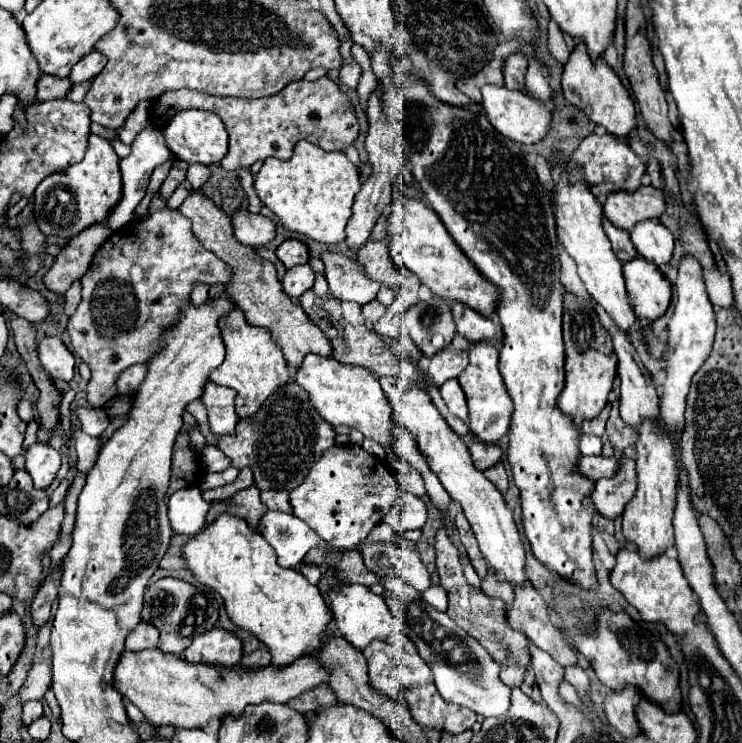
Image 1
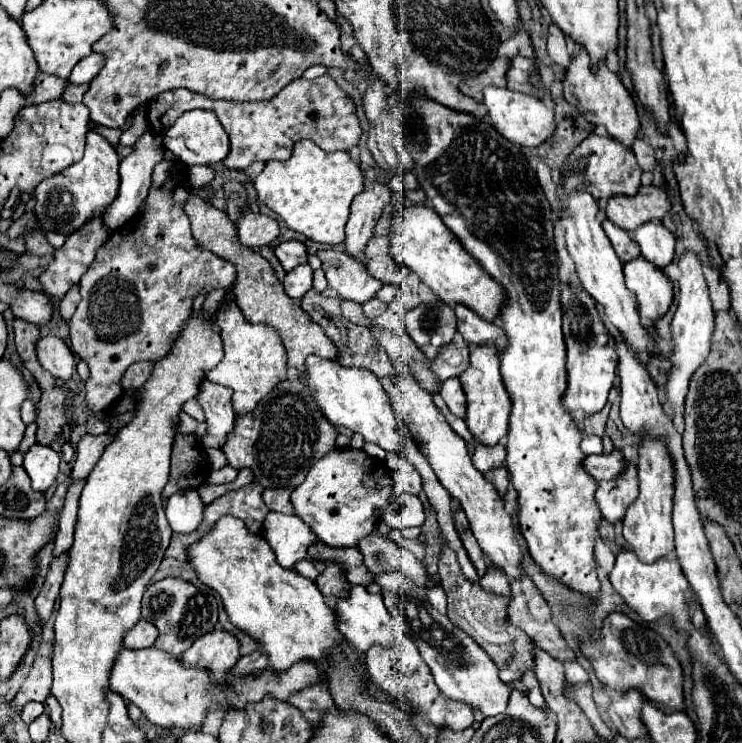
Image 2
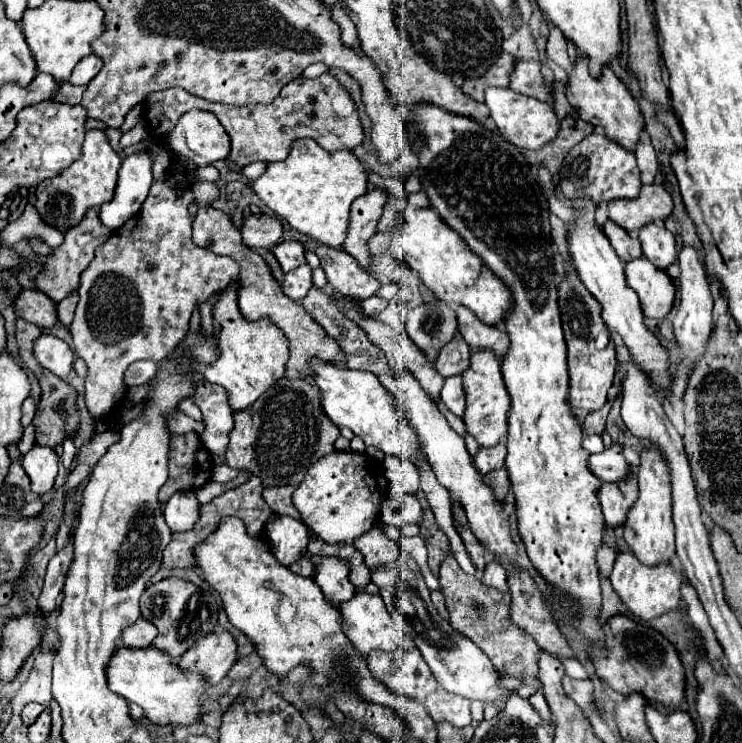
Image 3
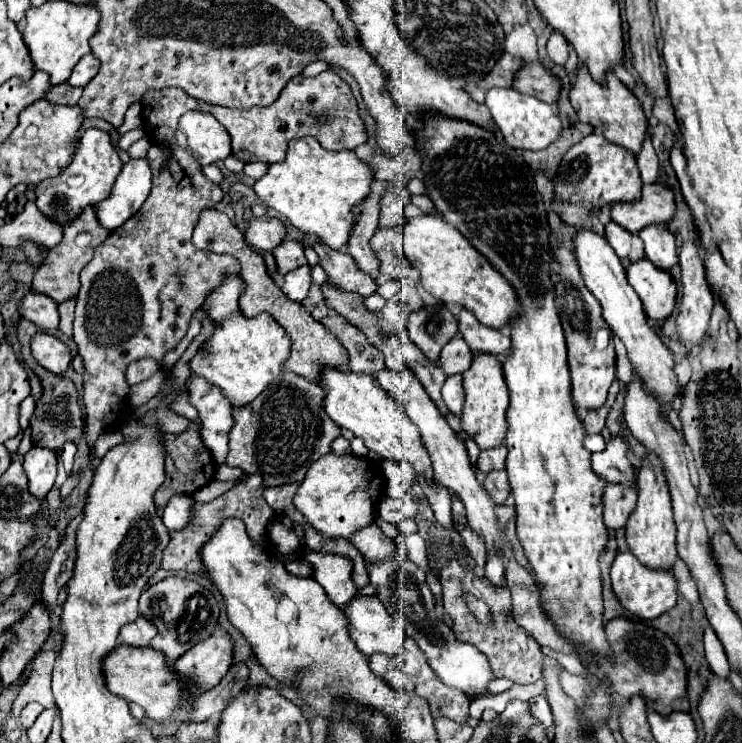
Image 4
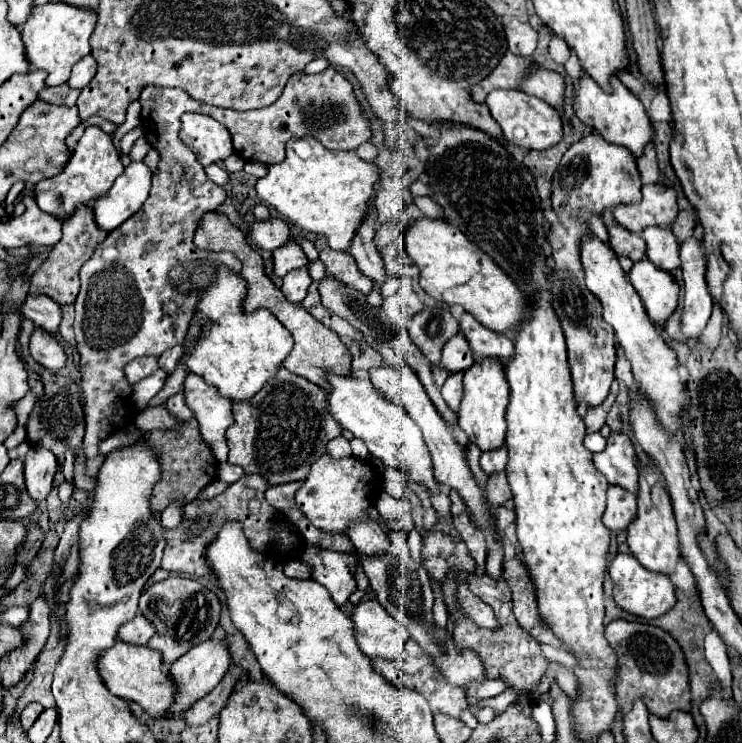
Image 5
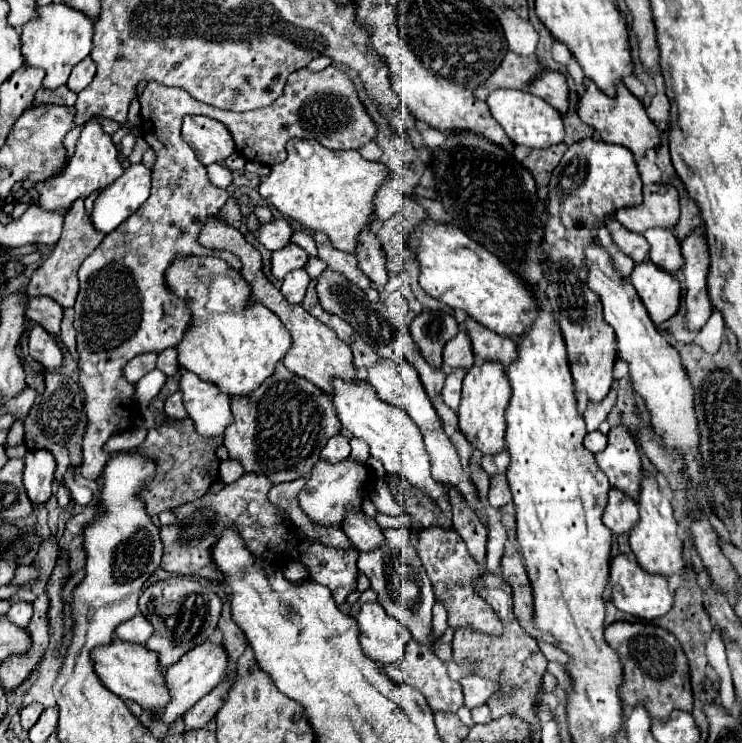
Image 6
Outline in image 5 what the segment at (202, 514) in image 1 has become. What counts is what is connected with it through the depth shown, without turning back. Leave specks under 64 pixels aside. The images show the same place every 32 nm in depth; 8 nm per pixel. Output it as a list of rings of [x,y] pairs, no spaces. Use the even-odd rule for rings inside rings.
[[[172,502],[172,506],[168,506],[162,516],[160,516],[160,522],[164,528],[178,528],[178,524],[182,524],[182,518],[184,516],[184,508],[186,502]]]

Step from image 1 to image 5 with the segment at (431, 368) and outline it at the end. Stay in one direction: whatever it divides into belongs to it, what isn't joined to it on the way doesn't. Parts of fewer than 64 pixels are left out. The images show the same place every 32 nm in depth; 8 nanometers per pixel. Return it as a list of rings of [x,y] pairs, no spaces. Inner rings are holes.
[[[456,334],[452,340],[448,340],[448,344],[442,350],[442,360],[440,366],[454,374],[454,372],[464,372],[474,364],[474,356],[472,350],[468,348],[468,342],[464,340],[464,336]]]

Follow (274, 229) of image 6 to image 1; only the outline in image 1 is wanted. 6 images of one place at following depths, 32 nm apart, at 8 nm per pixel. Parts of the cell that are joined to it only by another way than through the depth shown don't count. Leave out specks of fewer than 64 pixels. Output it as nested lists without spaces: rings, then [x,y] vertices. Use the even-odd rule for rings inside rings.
[[[236,208],[232,214],[232,226],[234,226],[234,236],[248,246],[260,246],[270,240],[274,240],[274,222],[270,218],[264,218],[260,214],[252,214],[248,210]]]

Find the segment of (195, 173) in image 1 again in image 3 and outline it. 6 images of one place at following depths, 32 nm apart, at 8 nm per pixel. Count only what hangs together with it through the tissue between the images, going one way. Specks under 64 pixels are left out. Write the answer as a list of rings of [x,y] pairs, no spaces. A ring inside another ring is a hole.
[[[198,166],[196,168],[196,176],[200,178],[200,180],[204,180],[204,182],[214,182],[214,180],[218,180],[218,170],[214,168],[214,166]]]

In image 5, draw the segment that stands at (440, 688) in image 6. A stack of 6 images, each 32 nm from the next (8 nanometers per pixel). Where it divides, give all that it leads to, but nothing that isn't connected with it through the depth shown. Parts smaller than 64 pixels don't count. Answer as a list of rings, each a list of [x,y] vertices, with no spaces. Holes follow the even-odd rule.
[[[408,638],[406,648],[404,648],[404,652],[402,652],[400,658],[396,658],[396,660],[386,660],[386,658],[380,658],[380,656],[378,656],[376,660],[372,658],[372,668],[374,668],[380,676],[384,676],[388,682],[392,682],[394,686],[408,688],[408,690],[414,690],[414,692],[422,694],[422,696],[428,700],[428,704],[430,704],[430,708],[432,708],[434,714],[448,714],[448,716],[452,716],[452,718],[458,720],[460,714],[462,714],[462,710],[468,708],[464,690],[462,690],[462,688],[456,688],[456,686],[452,686],[452,684],[448,684],[448,682],[440,676],[440,672],[436,672],[436,668],[432,668],[430,656],[428,656],[412,638]]]

